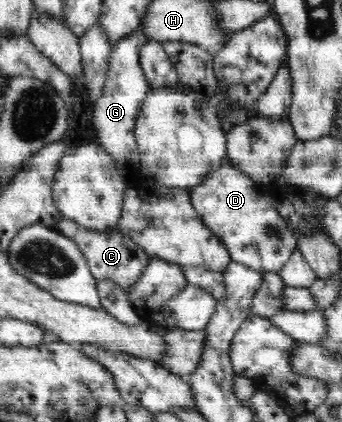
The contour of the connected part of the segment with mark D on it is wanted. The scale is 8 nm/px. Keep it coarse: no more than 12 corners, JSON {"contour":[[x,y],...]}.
{"contour":[[225,164],[190,201],[235,263],[277,272],[297,236]]}

